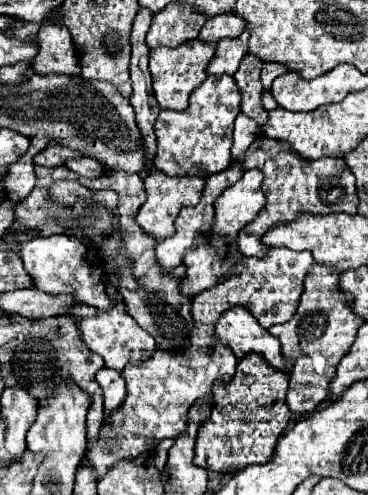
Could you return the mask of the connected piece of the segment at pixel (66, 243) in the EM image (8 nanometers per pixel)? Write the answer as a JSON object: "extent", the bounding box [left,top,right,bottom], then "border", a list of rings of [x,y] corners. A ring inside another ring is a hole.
{"extent":[21,235,117,309],"border":[[[51,235],[47,239],[39,237],[21,245],[21,257],[37,289],[47,291],[51,295],[67,293],[81,303],[101,307],[101,309],[109,309],[117,305],[109,295],[105,295],[105,283],[101,283],[103,267],[97,261],[97,257],[87,249],[85,243],[71,239],[67,235]]]}

